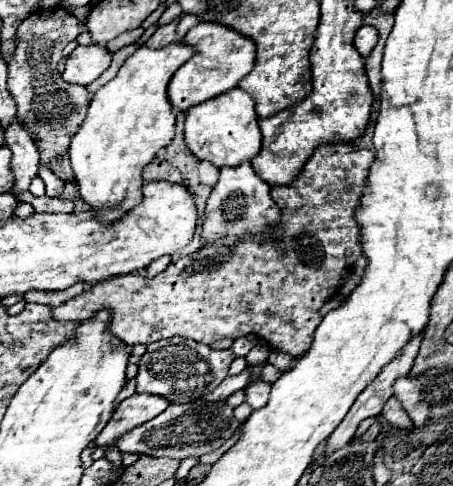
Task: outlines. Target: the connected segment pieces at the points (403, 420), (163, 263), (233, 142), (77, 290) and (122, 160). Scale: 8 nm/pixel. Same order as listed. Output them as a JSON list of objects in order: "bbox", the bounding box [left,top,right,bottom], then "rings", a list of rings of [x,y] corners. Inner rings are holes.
[{"bbox":[381,396,413,432],"rings":[[[391,396],[391,398],[385,402],[381,416],[383,416],[387,422],[391,422],[393,426],[401,428],[401,430],[409,430],[409,432],[413,430],[413,422],[411,422],[409,416],[403,412],[401,402],[397,402],[395,396]]]},{"bbox":[147,256,171,276],"rings":[[[161,256],[159,260],[155,260],[155,262],[151,262],[151,264],[147,266],[147,276],[155,276],[155,274],[163,272],[169,264],[171,264],[171,256]]]},{"bbox":[185,88,261,166],"rings":[[[235,88],[219,98],[191,106],[185,120],[185,142],[199,160],[209,160],[215,166],[237,166],[255,158],[261,150],[261,132],[253,98],[245,90]]]},{"bbox":[25,284,83,306],"rings":[[[73,284],[71,288],[63,290],[63,292],[27,292],[25,294],[25,302],[37,302],[37,304],[45,304],[45,306],[59,306],[61,302],[67,302],[75,296],[79,296],[83,292],[83,284]]]},{"bbox":[69,42,193,224],"rings":[[[175,42],[161,50],[151,50],[143,46],[131,58],[127,58],[127,62],[121,66],[119,74],[111,82],[107,82],[103,88],[97,90],[93,102],[89,104],[87,118],[83,120],[83,124],[79,126],[77,134],[71,140],[69,156],[75,172],[75,182],[79,186],[79,196],[85,204],[89,204],[89,208],[95,212],[95,218],[99,222],[103,224],[117,222],[119,218],[123,218],[125,212],[129,212],[141,202],[143,168],[155,158],[155,154],[161,148],[169,146],[175,136],[175,112],[171,102],[167,100],[167,84],[175,74],[175,70],[181,64],[185,64],[191,56],[193,56],[193,48],[183,46],[181,42]]]}]

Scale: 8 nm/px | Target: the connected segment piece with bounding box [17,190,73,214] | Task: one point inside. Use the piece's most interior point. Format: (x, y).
(44, 204)

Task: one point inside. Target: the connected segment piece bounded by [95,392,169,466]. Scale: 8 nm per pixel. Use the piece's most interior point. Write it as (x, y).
(138, 408)

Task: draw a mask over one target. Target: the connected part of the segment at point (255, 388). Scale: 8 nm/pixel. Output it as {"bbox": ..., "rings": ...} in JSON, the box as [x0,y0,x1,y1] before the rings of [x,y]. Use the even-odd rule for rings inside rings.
{"bbox":[245,382,271,410],"rings":[[[253,382],[251,386],[245,388],[245,398],[247,398],[247,404],[257,410],[257,408],[263,408],[267,402],[269,402],[269,390],[271,390],[271,384],[267,382]]]}

